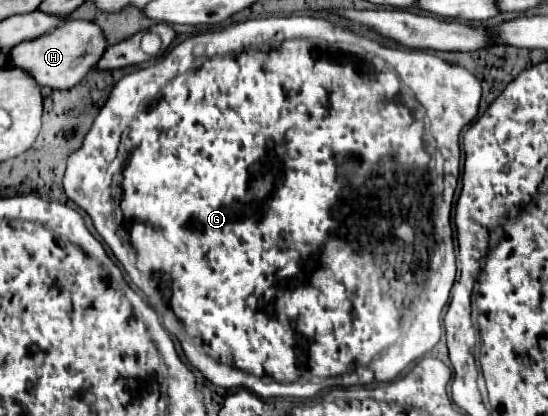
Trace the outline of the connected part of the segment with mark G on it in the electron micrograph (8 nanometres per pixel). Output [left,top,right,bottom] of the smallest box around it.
[64,17,480,398]

